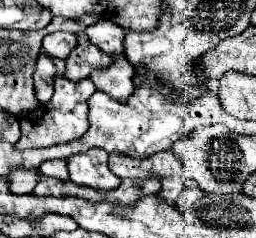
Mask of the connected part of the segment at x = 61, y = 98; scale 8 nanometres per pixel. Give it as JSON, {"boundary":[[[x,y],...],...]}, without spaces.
{"boundary":[[[55,77],[53,83],[53,97],[39,107],[33,113],[27,113],[19,119],[21,123],[21,139],[17,141],[17,149],[29,149],[29,147],[51,147],[57,143],[67,143],[73,139],[79,139],[87,129],[87,99],[97,91],[91,79],[79,79],[79,81],[69,81],[65,77]]]}

